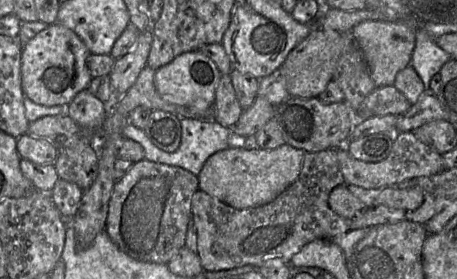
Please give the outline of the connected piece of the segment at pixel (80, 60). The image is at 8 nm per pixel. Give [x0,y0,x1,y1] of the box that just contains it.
[21,23,92,106]

